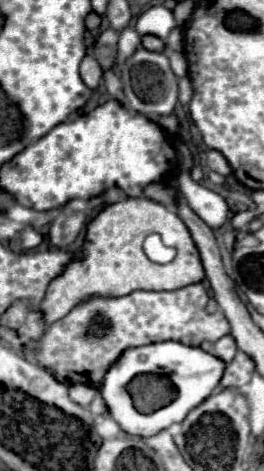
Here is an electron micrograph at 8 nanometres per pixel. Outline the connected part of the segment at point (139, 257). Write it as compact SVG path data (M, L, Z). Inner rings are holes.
M125 199L105 207L87 227L87 239L79 257L69 263L57 279L51 281L45 299L39 309L43 309L43 321L51 327L55 321L65 317L77 303L89 299L91 295L121 297L137 289L147 291L173 291L205 279L203 263L199 261L199 249L179 215L161 203L149 199ZM159 233L163 243L177 249L177 255L171 263L159 265L153 263L145 251L143 241L147 235Z

